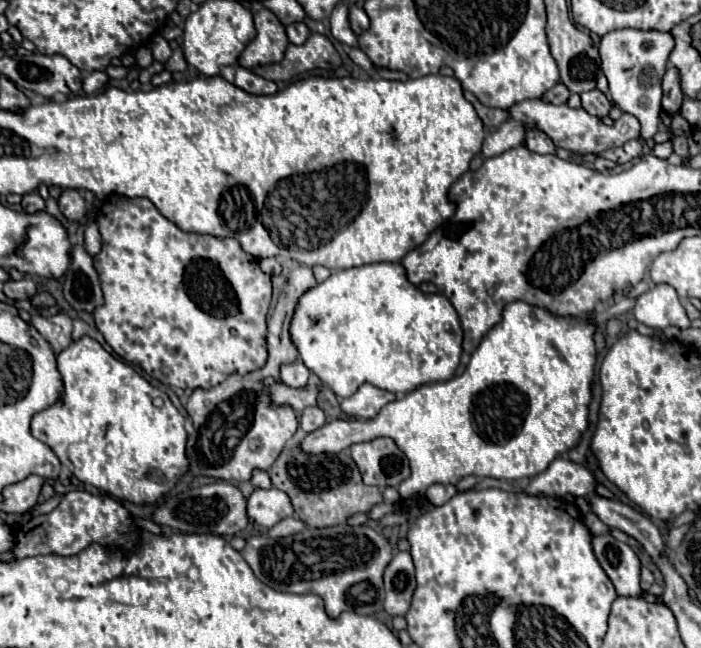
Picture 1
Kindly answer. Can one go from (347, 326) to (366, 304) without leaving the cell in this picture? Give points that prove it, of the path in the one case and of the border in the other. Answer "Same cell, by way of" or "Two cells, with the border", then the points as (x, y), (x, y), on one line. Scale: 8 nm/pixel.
Same cell, by way of (364, 321)

